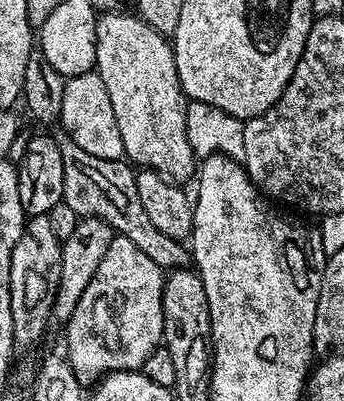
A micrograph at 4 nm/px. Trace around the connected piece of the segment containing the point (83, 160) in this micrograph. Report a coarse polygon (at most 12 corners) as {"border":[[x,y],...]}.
{"border":[[61,142],[63,200],[98,218],[161,269],[190,265],[186,243],[159,232],[134,167]]}

